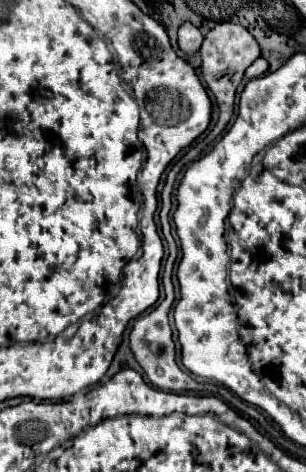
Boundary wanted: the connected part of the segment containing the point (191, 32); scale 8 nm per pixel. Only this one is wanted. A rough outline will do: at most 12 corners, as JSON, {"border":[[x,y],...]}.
{"border":[[195,25],[179,27],[179,49],[195,55],[203,45],[203,35]]}

